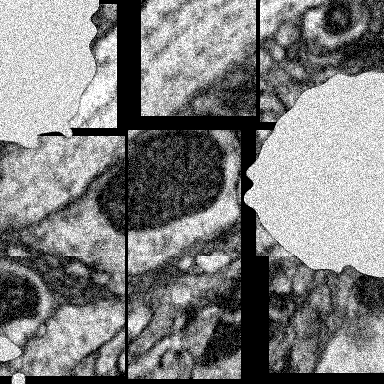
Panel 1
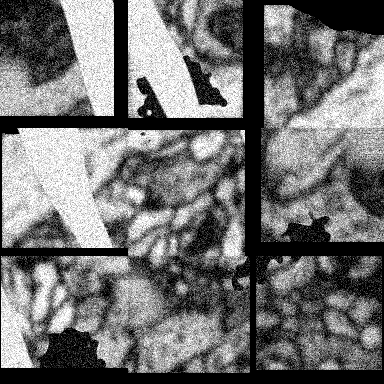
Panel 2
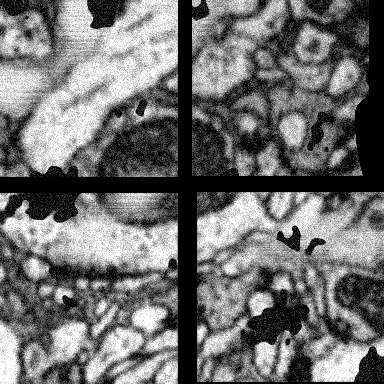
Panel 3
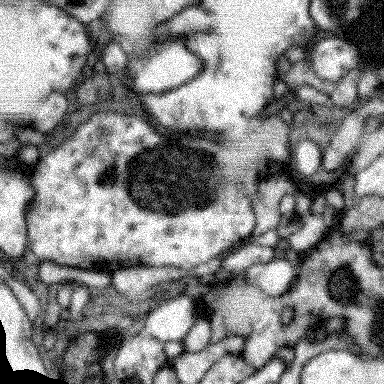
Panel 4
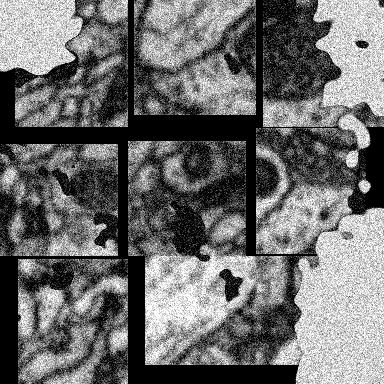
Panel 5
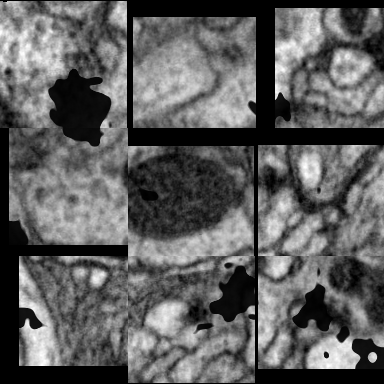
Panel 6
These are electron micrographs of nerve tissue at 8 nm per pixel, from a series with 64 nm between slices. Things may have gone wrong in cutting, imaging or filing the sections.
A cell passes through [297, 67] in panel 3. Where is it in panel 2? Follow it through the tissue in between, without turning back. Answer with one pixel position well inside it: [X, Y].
[338, 323]

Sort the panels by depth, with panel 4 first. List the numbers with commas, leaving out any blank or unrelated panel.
4, 6, 3, 2, 5, 1

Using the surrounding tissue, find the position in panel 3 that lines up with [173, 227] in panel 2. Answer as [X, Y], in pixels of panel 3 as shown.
[204, 345]

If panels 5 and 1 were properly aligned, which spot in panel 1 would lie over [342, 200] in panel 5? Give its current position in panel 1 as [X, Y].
[101, 322]

